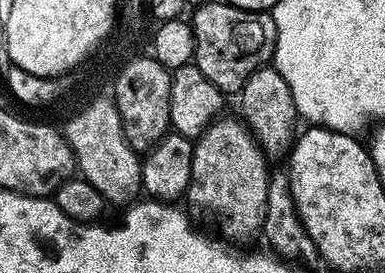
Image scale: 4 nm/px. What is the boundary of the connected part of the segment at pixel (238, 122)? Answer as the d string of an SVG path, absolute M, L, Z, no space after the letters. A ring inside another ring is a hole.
M225 117L210 123L193 142L187 199L207 221L214 222L222 230L220 233L226 239L245 238L248 234L257 234L264 224L270 159L240 117Z

